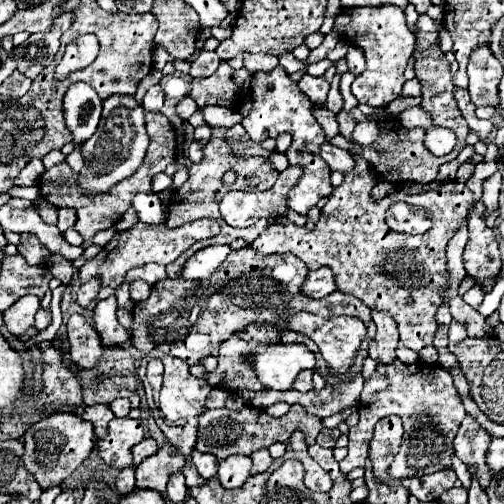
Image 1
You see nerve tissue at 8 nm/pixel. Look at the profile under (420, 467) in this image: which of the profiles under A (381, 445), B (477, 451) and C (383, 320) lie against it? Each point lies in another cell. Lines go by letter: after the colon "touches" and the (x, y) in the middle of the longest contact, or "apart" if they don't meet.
A: touches (400, 443)
B: touches (453, 440)
C: touches (385, 363)

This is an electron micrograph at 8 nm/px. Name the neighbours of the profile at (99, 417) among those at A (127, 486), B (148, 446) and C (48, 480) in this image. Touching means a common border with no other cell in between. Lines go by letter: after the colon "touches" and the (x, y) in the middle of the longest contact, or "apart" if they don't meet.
A: apart
B: apart
C: touches (89, 423)

